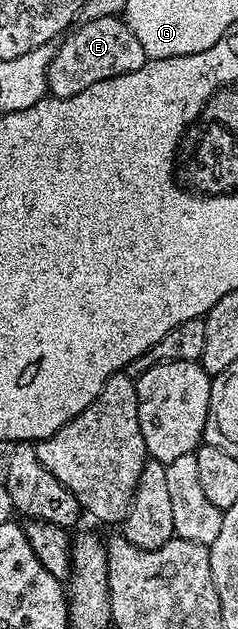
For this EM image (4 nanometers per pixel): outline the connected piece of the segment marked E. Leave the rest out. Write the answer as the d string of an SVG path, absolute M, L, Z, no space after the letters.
M103 16L82 21L60 39L59 45L54 49L47 72L48 93L55 98L75 96L91 88L91 84L99 84L108 78L138 70L147 61L139 40L135 40L131 28L121 16Z

